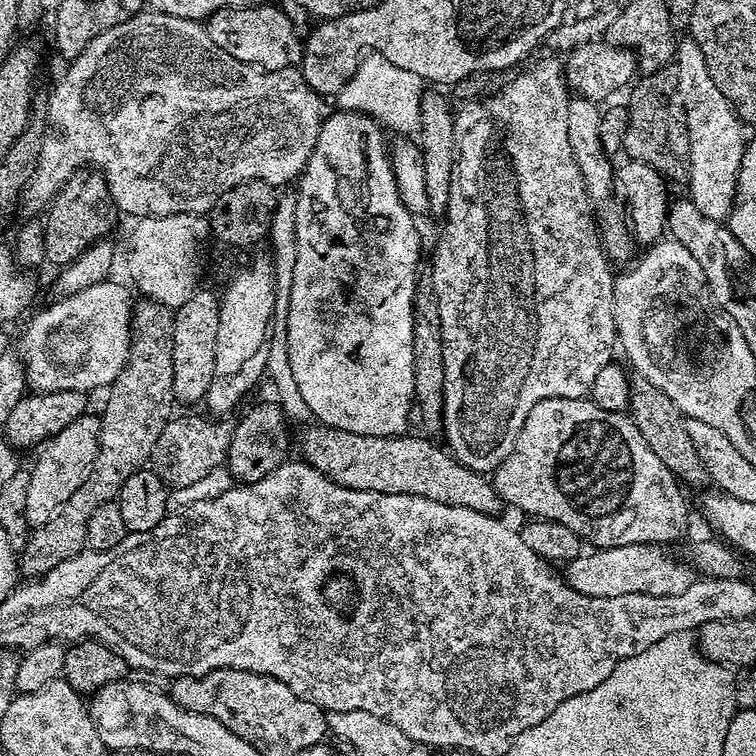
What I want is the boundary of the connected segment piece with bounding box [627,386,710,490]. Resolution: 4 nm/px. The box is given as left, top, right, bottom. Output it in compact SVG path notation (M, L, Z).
M651 386L643 387L631 389L627 406L627 411L638 428L638 434L642 434L646 446L650 446L650 450L654 450L658 458L662 458L677 481L685 485L688 483L690 487L700 488L699 490L707 489L710 484L708 471L704 469L704 464L694 450L694 442L690 442L690 434L686 434L685 417L680 415L680 411L674 406L674 402L670 402L670 398L666 398L666 394Z

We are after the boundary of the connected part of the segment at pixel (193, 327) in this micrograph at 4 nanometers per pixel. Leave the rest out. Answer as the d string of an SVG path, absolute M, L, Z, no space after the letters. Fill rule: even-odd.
M197 290L180 308L175 309L172 322L172 365L174 366L174 382L172 396L192 404L203 401L214 374L214 350L218 334L218 318L220 302L217 293Z

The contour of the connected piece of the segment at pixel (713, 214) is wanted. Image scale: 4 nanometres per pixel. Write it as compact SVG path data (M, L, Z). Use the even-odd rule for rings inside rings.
M684 38L677 43L674 63L678 70L678 90L684 106L684 126L688 136L688 192L687 199L706 217L716 221L727 221L732 213L732 204L736 201L736 183L738 170L742 166L744 146L746 143L745 125L730 106L726 94L714 86L714 78L710 78L710 70L706 70L706 58L702 58L702 50L698 50L698 42Z

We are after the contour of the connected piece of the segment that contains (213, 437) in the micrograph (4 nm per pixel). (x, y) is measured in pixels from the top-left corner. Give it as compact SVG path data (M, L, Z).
M180 416L177 420L176 417L169 419L162 434L158 434L158 442L154 442L150 464L169 489L190 486L193 482L206 478L210 470L221 467L228 459L233 421L228 418L204 416Z

